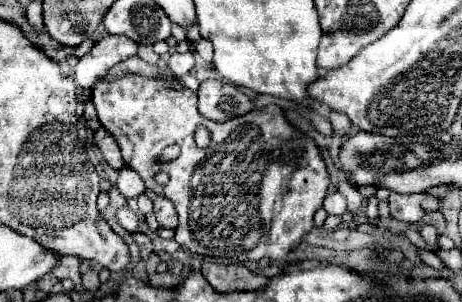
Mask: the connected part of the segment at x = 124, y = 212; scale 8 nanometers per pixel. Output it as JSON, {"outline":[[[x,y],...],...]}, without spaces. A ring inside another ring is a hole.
{"outline":[[[123,206],[119,212],[117,212],[117,220],[119,220],[119,224],[125,228],[125,230],[129,230],[131,234],[135,234],[135,232],[141,232],[139,230],[139,218],[137,218],[137,214],[129,208],[129,206]]]}

